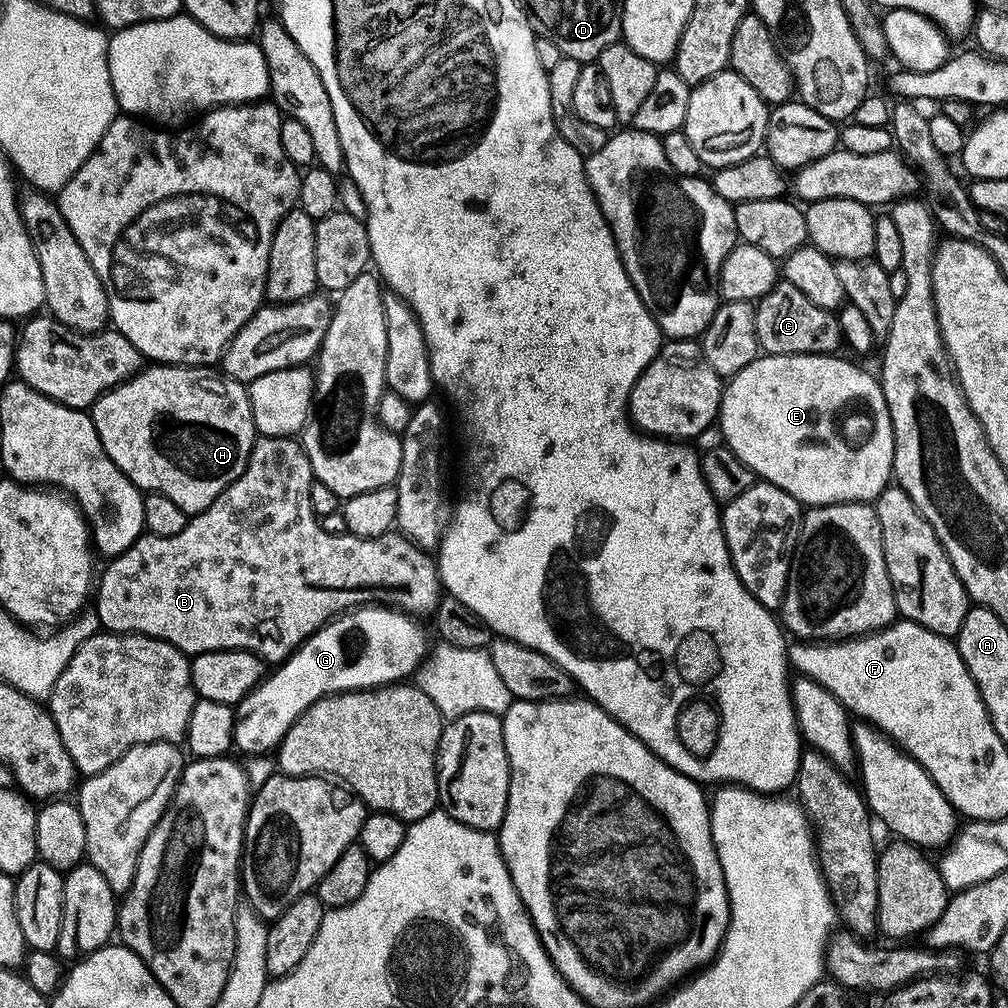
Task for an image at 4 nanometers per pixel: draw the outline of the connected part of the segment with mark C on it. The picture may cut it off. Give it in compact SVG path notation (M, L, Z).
M781 279L762 299L755 301L754 326L761 349L769 356L826 356L841 347L840 321L836 312L814 306L802 290Z

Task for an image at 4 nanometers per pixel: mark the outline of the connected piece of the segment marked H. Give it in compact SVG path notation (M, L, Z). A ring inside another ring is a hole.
M208 366L145 367L92 404L94 429L109 459L148 494L170 498L185 514L205 512L242 475L258 433L247 387Z

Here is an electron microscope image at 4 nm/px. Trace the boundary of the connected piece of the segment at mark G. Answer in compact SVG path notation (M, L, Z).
M361 606L345 612L334 620L323 624L304 641L283 664L272 673L265 675L244 697L235 705L234 715L236 725L232 731L232 743L238 749L256 756L259 752L268 752L277 747L293 722L300 717L314 702L323 696L335 696L338 692L358 692L370 688L383 688L389 684L404 682L424 664L430 652L428 636L419 619L409 613L401 612L387 606Z

